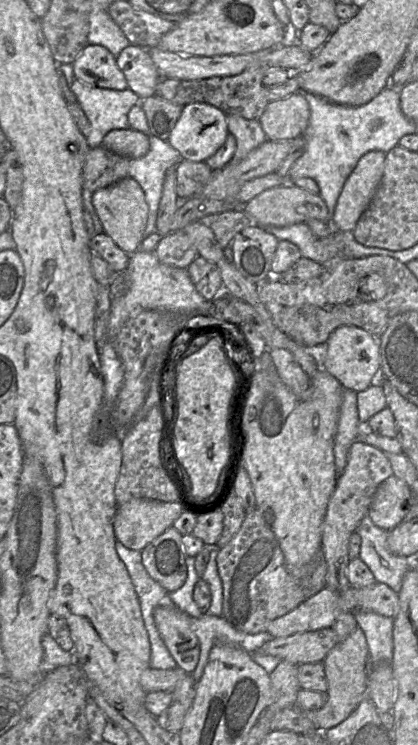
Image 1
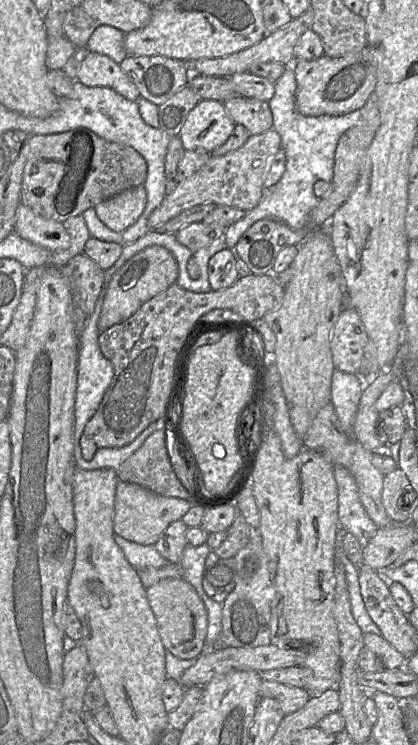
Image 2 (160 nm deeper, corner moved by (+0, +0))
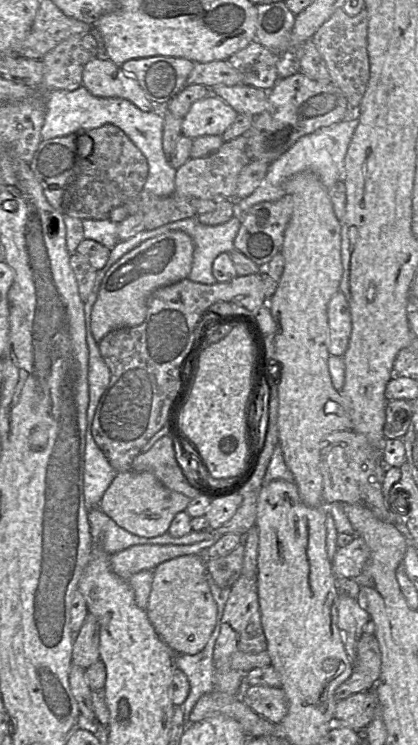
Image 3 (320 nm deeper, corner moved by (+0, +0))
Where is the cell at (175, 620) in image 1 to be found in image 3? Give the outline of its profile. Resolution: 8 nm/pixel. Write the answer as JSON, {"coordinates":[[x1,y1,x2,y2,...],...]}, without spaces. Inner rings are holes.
{"coordinates":[[185,555,159,564,153,570,146,614,158,636,175,655,195,655,203,650,215,628,217,616,204,559,199,555]]}

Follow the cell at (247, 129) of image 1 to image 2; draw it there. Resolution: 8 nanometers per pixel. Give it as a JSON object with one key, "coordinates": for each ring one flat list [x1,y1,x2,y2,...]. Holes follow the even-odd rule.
{"coordinates":[[235,97,225,101,223,105,233,122,243,125,250,136,272,129,272,113,266,101]]}

